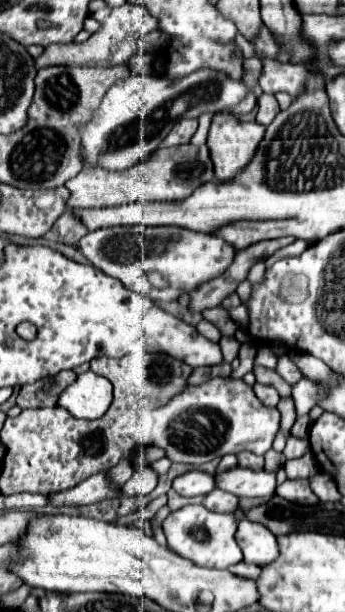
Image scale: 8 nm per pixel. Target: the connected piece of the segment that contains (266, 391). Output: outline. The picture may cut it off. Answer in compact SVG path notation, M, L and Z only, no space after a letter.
M255 383L253 385L253 391L255 391L255 395L259 397L259 401L263 403L263 405L269 405L269 407L275 407L277 403L279 403L279 393L271 387L271 385L261 385L261 383Z

